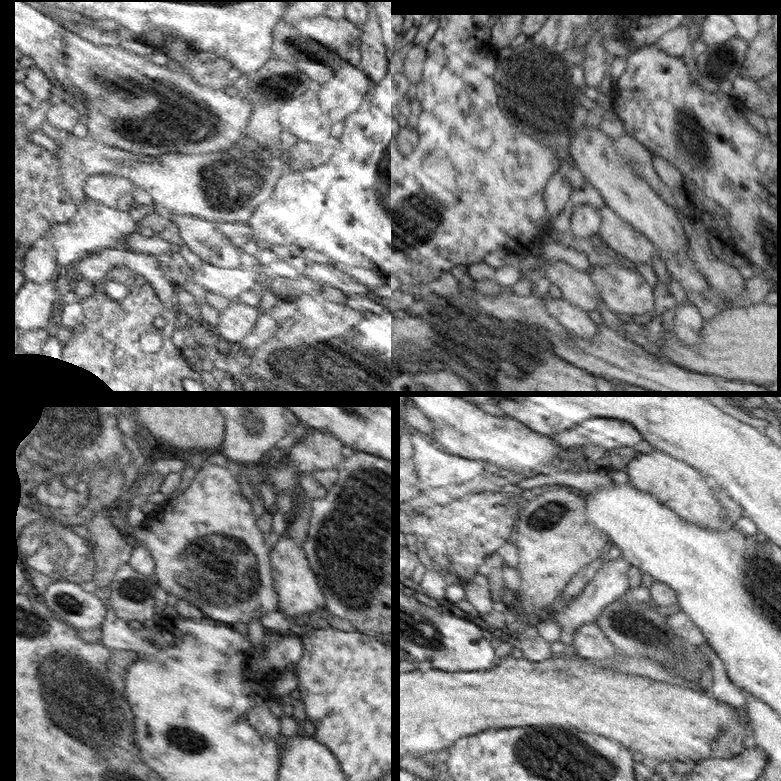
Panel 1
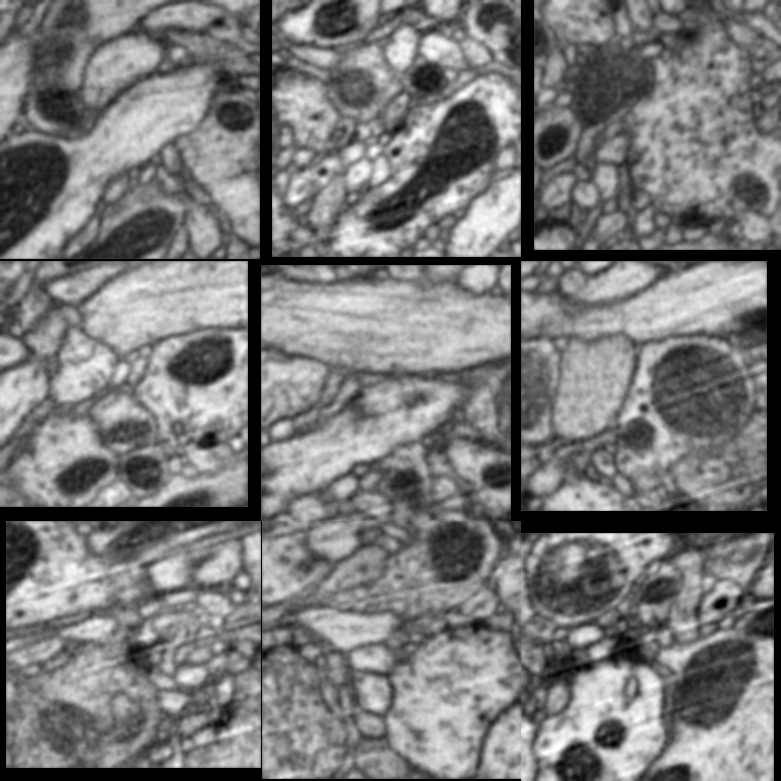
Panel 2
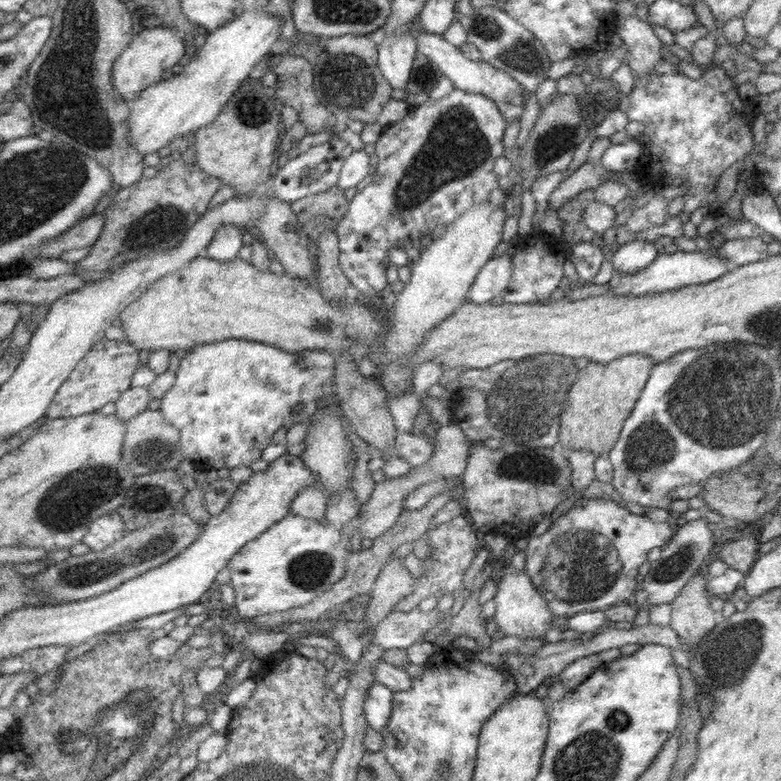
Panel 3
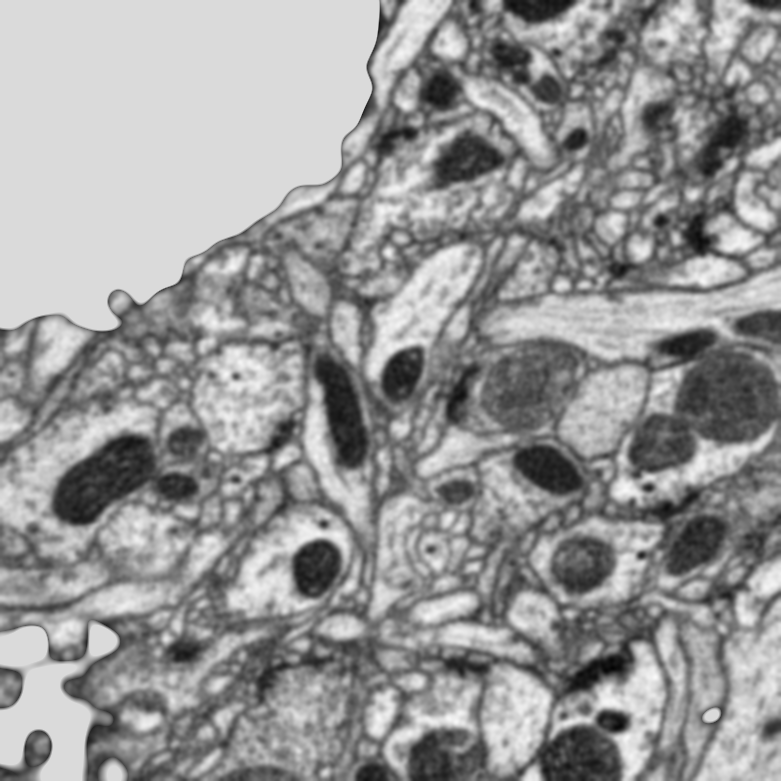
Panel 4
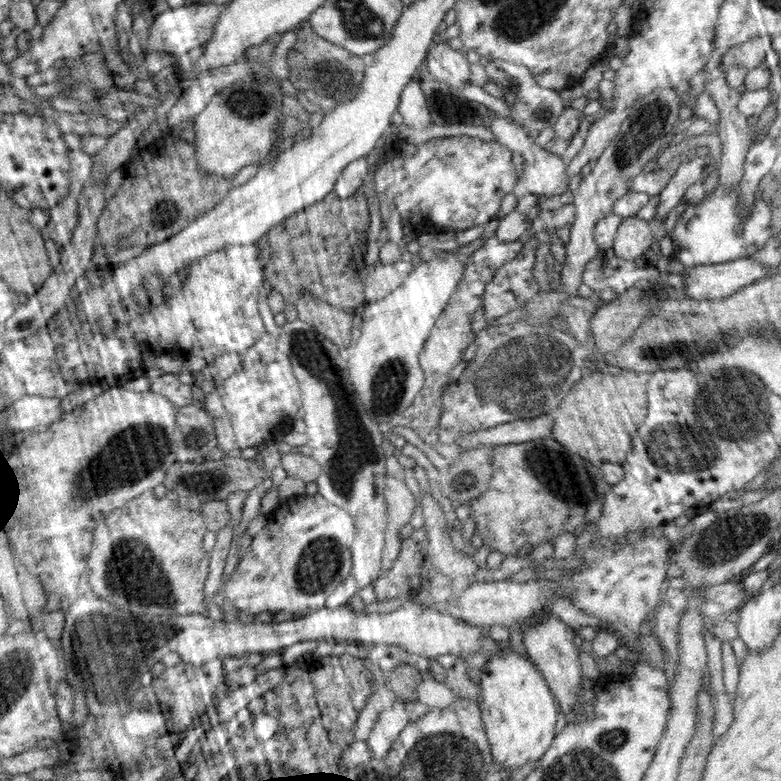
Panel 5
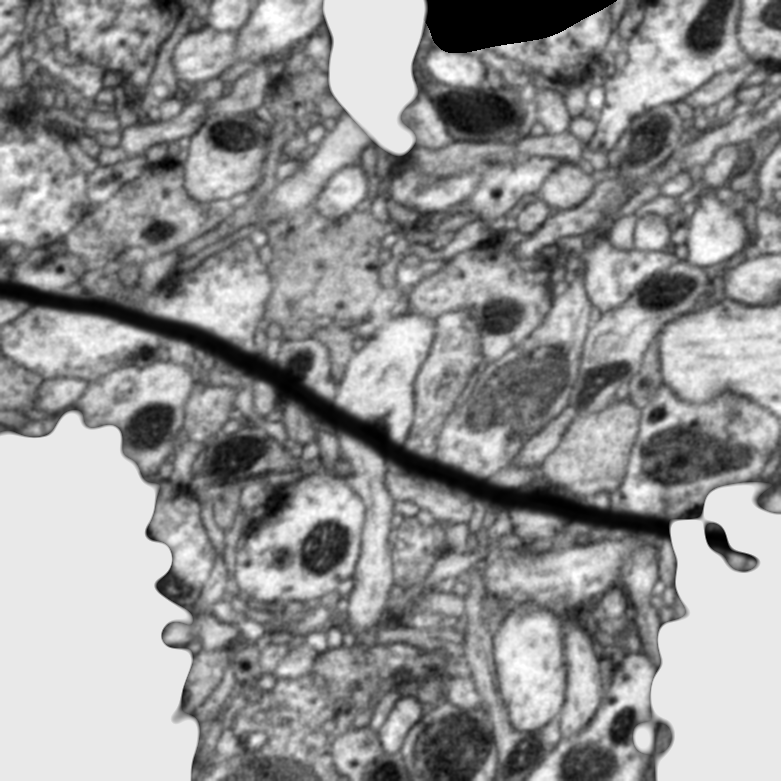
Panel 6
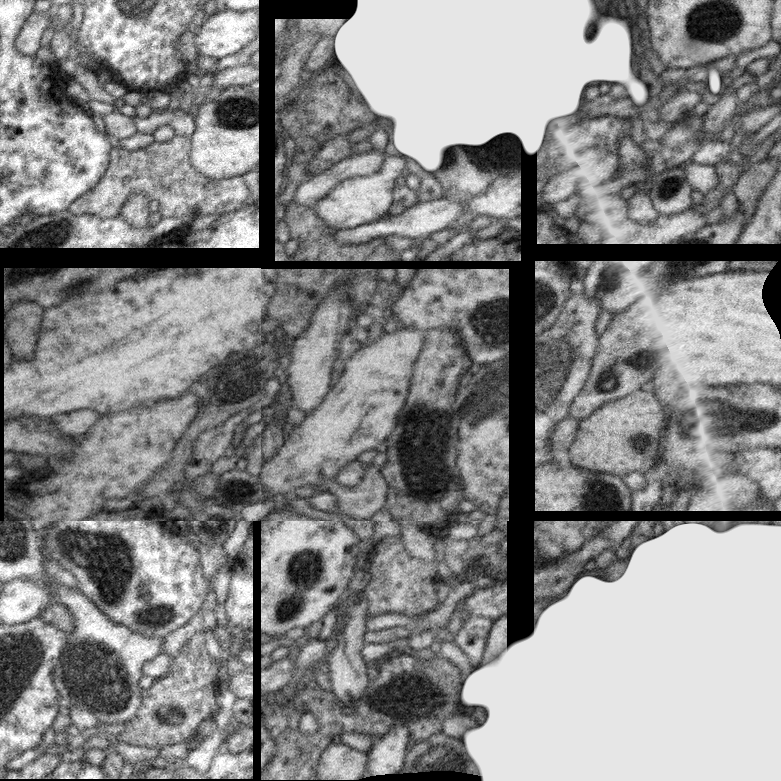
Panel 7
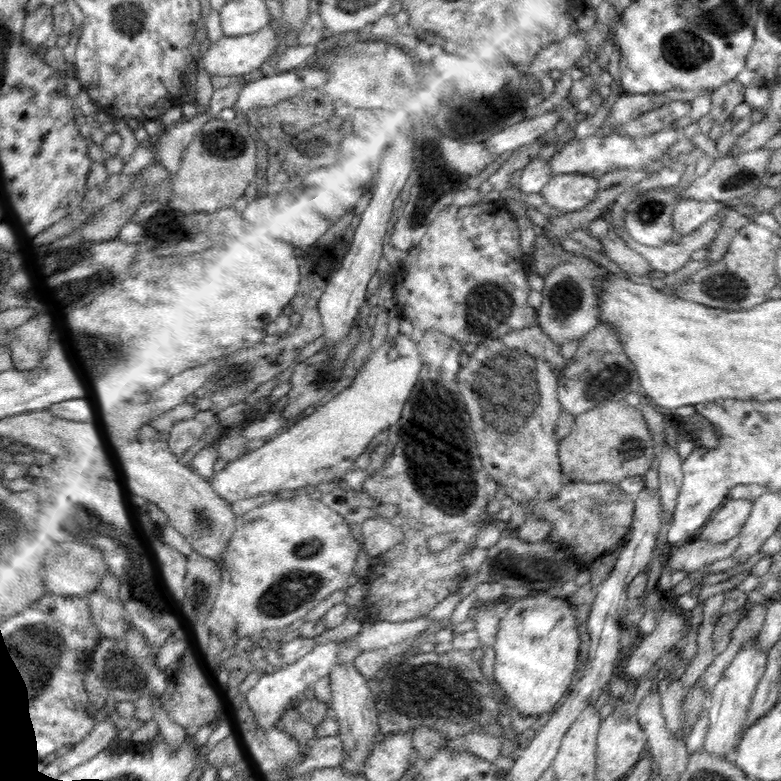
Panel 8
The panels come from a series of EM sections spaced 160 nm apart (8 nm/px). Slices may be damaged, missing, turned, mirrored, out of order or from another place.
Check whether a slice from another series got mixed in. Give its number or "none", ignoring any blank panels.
none

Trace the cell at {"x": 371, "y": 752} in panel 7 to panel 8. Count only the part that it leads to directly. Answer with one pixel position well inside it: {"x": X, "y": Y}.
{"x": 388, "y": 763}

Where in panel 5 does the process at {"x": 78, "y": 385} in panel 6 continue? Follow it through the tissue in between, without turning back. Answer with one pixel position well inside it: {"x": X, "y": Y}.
{"x": 32, "y": 411}

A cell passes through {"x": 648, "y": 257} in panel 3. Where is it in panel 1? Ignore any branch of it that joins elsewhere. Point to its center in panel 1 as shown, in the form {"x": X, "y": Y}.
{"x": 573, "y": 318}

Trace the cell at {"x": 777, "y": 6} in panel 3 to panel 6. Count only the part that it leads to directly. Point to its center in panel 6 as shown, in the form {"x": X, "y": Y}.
{"x": 721, "y": 86}

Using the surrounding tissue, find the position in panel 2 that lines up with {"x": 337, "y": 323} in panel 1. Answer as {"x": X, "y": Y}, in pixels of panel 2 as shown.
{"x": 68, "y": 683}

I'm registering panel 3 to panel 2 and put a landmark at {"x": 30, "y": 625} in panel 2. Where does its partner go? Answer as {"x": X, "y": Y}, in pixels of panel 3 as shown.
{"x": 20, "y": 644}

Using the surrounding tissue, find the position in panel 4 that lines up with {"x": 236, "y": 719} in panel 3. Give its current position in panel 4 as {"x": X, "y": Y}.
{"x": 228, "y": 733}

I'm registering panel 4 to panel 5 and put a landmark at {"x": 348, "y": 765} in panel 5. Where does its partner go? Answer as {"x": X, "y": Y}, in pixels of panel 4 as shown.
{"x": 351, "y": 767}

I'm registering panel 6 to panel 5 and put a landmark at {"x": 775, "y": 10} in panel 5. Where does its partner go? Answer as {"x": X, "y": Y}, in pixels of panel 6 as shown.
{"x": 776, "y": 24}

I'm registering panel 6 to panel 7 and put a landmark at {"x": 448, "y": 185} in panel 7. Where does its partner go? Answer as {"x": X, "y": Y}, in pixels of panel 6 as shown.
{"x": 428, "y": 167}

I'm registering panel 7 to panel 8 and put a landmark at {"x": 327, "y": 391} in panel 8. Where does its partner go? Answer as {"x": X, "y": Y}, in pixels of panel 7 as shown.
{"x": 311, "y": 402}

